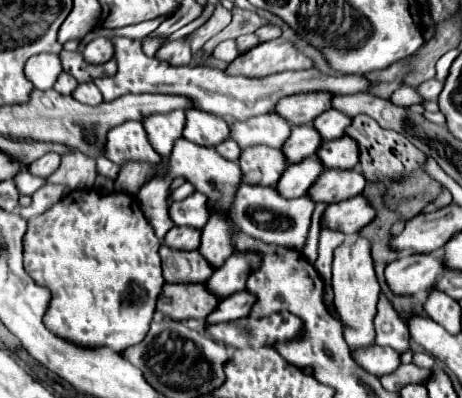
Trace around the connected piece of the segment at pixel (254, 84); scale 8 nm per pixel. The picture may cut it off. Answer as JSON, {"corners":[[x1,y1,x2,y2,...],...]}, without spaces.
{"corners":[[112,37,114,57,118,61,118,73,110,79,96,79,96,87,102,91,104,101,114,101,126,93,165,93,186,95,194,99,196,107,220,117,232,117,238,121,246,121,246,117,254,117,258,113,268,113,282,97,296,95,296,93,358,93,368,91,376,83,364,75,326,75,316,69,302,69,302,71,282,71,266,77,244,77,244,75,230,75,220,69,212,67,172,67,168,63,158,63,158,59,150,59,144,55,140,41,126,39,126,37]]}

